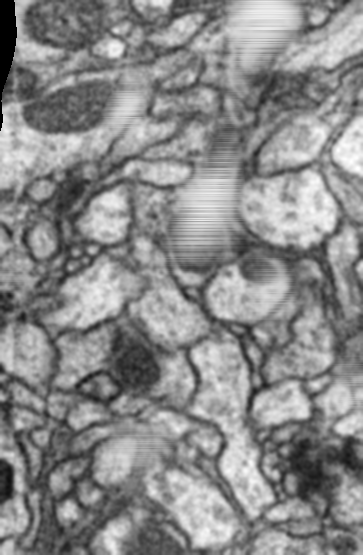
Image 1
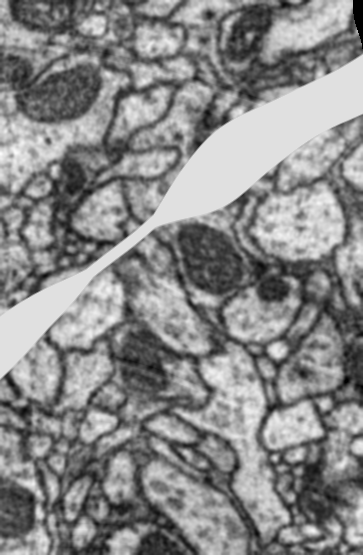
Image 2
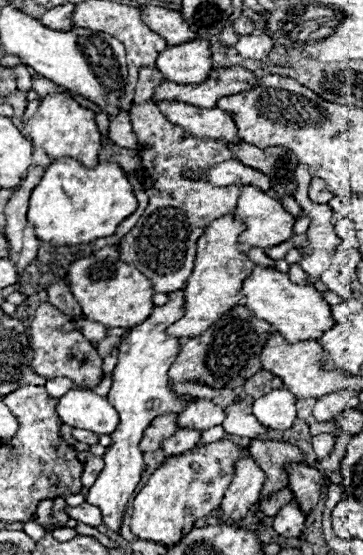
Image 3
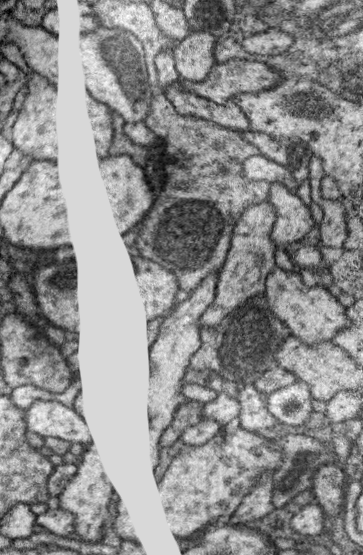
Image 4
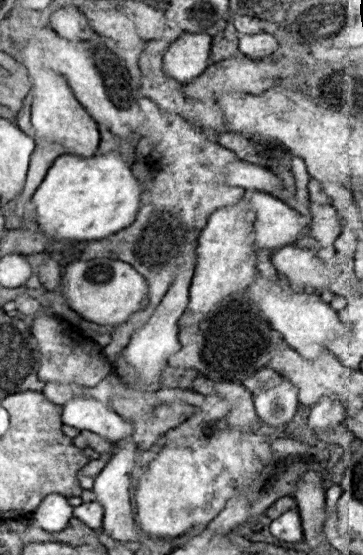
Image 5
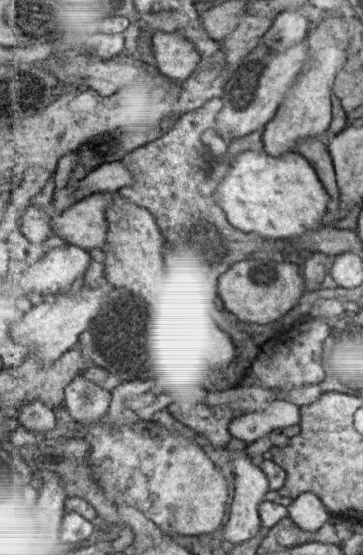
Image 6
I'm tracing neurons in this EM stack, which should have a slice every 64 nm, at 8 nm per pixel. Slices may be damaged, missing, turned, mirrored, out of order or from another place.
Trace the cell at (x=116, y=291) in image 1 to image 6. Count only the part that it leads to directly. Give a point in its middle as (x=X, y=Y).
(x=48, y=330)

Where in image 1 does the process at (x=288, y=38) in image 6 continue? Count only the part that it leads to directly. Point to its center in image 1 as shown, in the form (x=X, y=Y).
(x=316, y=15)

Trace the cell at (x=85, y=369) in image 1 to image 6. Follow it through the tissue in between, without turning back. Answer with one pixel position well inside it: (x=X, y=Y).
(x=17, y=386)

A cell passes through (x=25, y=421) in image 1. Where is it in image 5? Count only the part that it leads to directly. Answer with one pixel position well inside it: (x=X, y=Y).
(x=362, y=425)

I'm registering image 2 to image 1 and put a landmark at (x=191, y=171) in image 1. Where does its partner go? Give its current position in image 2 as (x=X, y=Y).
(x=178, y=153)

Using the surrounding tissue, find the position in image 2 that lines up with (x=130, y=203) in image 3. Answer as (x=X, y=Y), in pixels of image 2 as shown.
(x=251, y=228)

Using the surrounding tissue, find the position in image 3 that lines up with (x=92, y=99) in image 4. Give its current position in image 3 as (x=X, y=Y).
(x=77, y=102)

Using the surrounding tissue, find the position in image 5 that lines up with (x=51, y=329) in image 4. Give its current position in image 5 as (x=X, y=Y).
(x=83, y=322)

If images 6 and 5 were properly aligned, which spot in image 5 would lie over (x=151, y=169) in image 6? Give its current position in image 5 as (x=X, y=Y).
(x=211, y=169)

